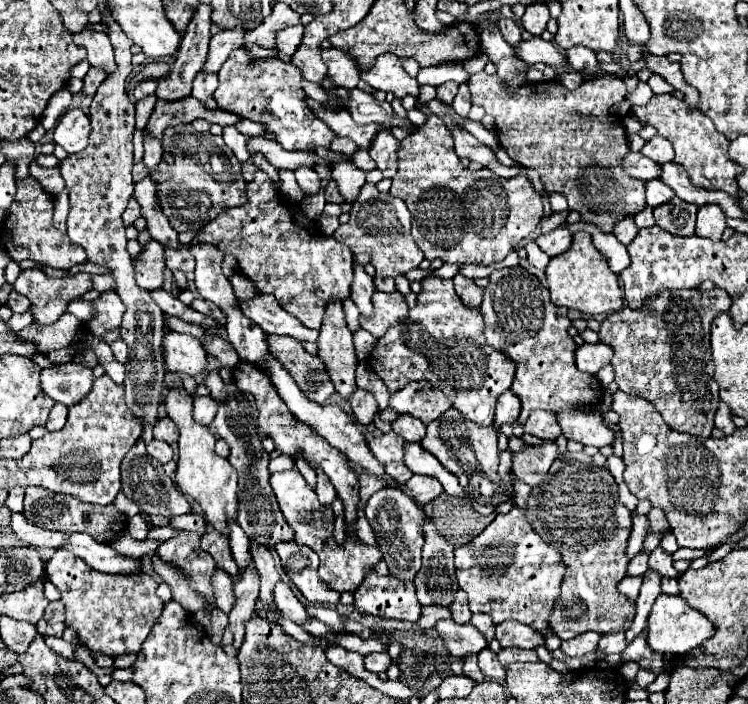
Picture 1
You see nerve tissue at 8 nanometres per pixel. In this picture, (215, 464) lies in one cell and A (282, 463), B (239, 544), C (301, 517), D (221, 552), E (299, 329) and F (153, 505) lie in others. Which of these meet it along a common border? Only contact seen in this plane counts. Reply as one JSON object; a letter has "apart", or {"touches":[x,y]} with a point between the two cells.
{"A":"apart","B":{"touches":[228,525]},"C":"apart","D":{"touches":[220,531]},"E":"apart","F":{"touches":[181,489]}}

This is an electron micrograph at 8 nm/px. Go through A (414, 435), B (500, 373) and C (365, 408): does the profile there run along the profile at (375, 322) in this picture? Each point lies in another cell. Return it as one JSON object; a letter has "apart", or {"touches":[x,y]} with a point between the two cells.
{"A":"apart","B":{"touches":[394,325]},"C":"apart"}

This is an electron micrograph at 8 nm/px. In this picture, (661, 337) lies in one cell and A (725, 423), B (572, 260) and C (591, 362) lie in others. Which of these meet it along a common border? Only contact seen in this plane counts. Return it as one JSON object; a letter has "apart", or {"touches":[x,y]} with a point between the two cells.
{"A":{"touches":[715,413]},"B":{"touches":[613,311]},"C":{"touches":[611,349]}}

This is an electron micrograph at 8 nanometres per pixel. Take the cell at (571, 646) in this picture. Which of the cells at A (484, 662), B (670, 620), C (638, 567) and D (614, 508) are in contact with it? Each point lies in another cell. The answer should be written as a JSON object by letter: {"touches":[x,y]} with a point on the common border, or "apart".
{"A":"apart","B":"apart","C":"apart","D":{"touches":[582,633]}}

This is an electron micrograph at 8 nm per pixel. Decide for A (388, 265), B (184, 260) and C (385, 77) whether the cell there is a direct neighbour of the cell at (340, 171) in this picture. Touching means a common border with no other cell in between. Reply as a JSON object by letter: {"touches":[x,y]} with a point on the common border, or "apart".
{"A":{"touches":[359,192]},"B":"apart","C":"apart"}

